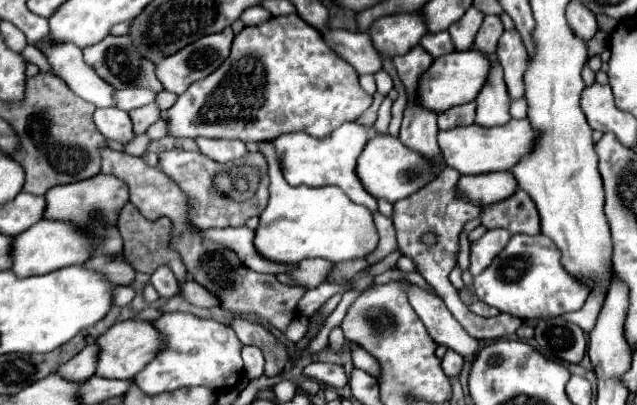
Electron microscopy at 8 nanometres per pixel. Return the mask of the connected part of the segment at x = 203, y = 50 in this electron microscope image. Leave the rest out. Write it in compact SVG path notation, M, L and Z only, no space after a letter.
M226 28L218 34L212 34L212 36L204 36L188 46L184 46L182 50L178 50L176 54L172 56L166 56L160 64L158 64L158 70L156 74L160 76L160 82L164 84L164 88L168 92L174 92L174 94L182 94L192 82L196 80L202 80L206 78L208 74L212 74L230 54L230 44L232 44L232 38L234 38L234 32L232 28Z

